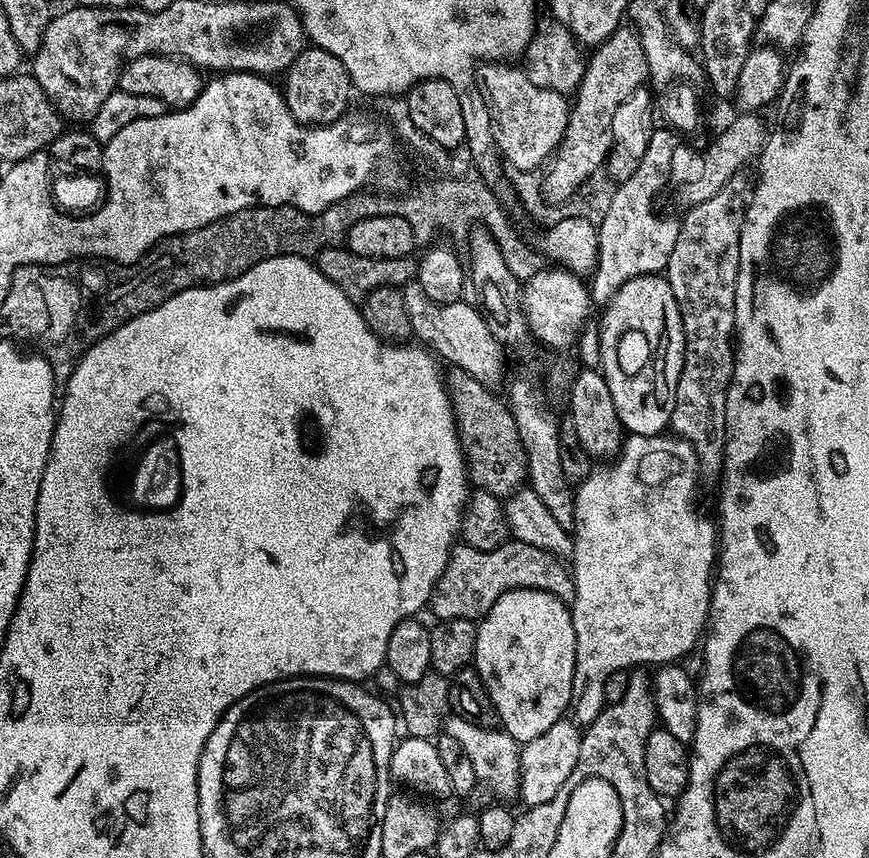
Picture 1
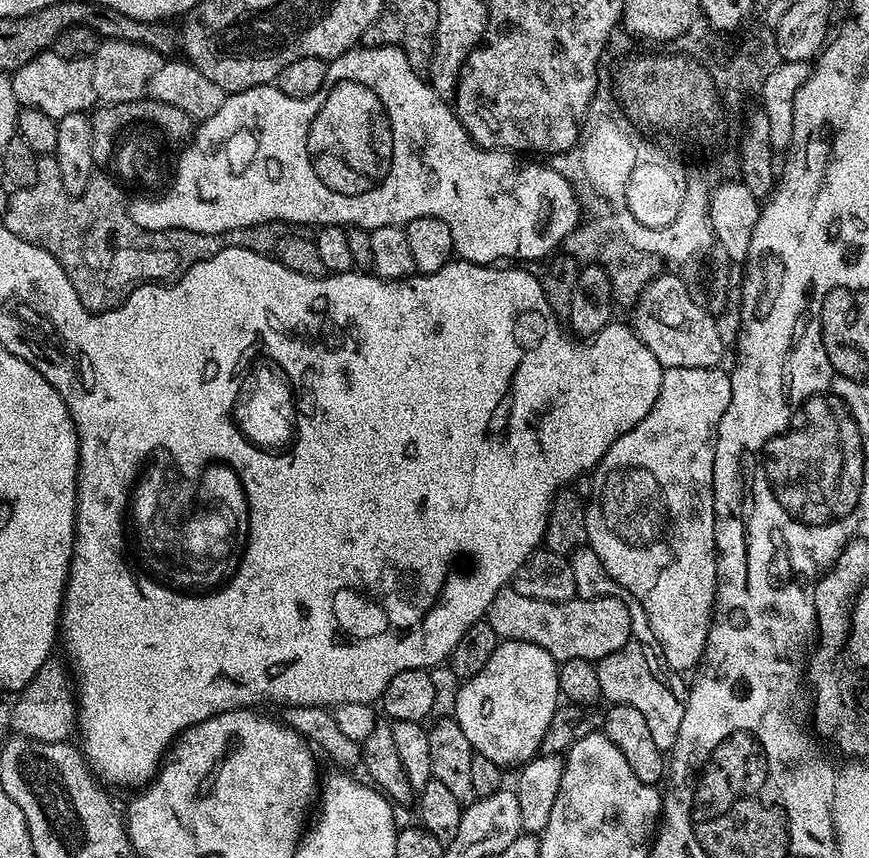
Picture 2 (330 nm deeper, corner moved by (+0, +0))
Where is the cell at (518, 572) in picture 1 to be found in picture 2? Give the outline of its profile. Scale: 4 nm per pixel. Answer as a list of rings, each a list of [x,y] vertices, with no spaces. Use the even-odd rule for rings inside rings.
[[[505,586],[490,602],[486,623],[501,641],[522,640],[547,649],[558,662],[588,659],[599,662],[622,650],[633,639],[632,615],[620,596],[602,596],[598,600],[573,598],[567,602],[539,600],[527,591],[515,592]]]

